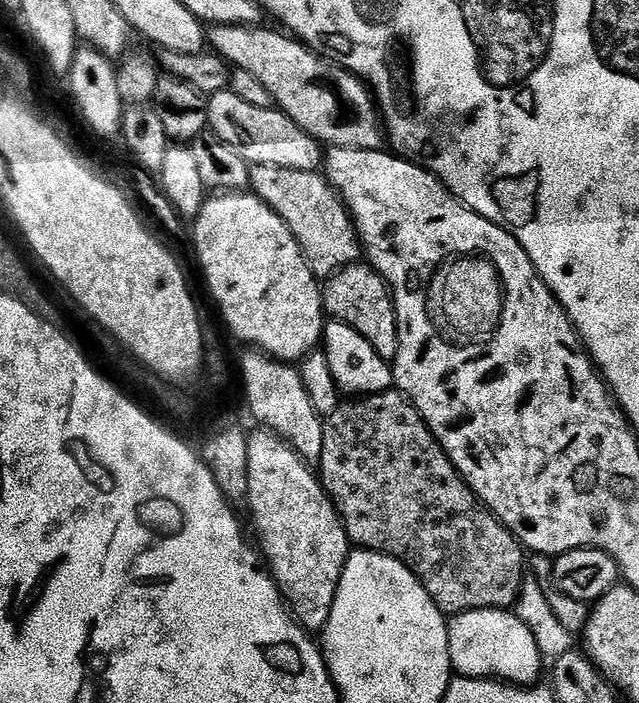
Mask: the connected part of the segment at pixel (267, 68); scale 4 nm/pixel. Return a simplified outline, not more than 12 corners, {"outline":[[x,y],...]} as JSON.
{"outline":[[212,24],[225,64],[321,145],[383,149],[375,95],[291,35]]}

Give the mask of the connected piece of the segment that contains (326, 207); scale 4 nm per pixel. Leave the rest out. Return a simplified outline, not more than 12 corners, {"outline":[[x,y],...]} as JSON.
{"outline":[[254,164],[251,191],[282,218],[317,278],[362,256],[320,172]]}

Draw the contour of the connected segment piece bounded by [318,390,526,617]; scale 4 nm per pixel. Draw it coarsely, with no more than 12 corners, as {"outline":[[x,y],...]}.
{"outline":[[395,390],[323,423],[357,549],[449,617],[511,609],[524,545]]}

